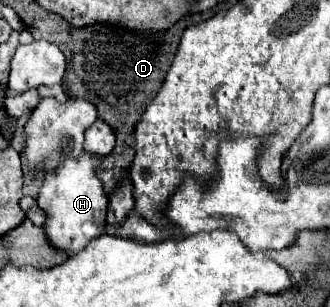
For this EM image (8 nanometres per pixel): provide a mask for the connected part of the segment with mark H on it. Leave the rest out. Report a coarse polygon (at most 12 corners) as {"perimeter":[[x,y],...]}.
{"perimeter":[[66,157],[38,205],[54,247],[78,253],[104,233],[100,157]]}

